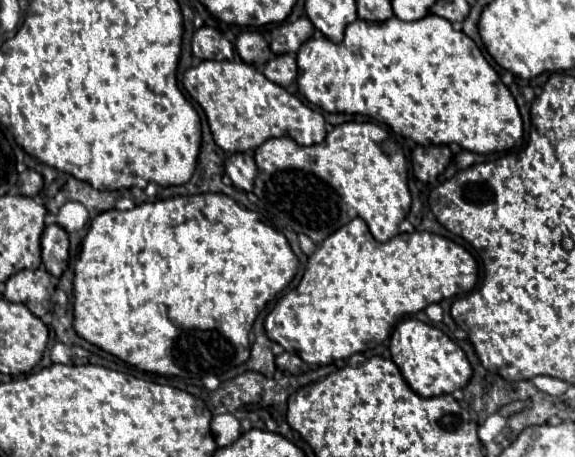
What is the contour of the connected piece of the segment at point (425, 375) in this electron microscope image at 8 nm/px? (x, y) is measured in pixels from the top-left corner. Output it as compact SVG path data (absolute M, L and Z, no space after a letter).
M413 317L395 326L389 351L393 363L401 369L409 387L421 397L437 397L443 393L453 393L455 389L463 389L473 373L463 349L455 341L451 341L441 329Z

